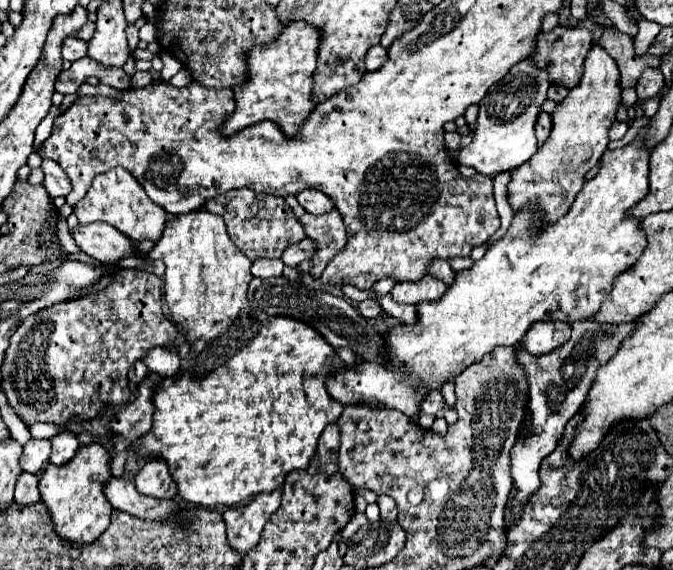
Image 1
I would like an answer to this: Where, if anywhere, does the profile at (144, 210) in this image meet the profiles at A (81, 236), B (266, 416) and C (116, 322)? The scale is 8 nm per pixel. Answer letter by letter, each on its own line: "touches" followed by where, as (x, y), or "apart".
A: touches (112, 226)
B: touches (163, 228)
C: apart

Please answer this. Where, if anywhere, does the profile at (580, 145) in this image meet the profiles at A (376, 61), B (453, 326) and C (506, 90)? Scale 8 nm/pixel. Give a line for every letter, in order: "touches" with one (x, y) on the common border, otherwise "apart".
A: apart
B: touches (568, 207)
C: touches (528, 159)

